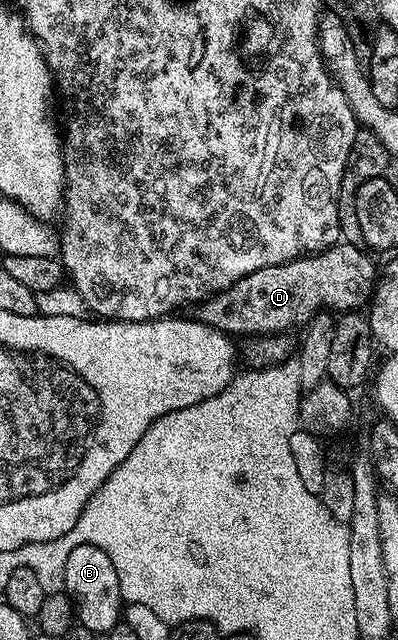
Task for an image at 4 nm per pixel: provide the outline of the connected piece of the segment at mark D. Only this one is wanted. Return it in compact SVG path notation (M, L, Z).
M339 243L327 250L317 254L303 255L293 261L271 267L259 268L251 275L237 280L231 287L217 293L200 304L198 320L207 326L213 326L222 333L230 336L274 336L291 331L289 329L309 324L314 317L318 316L324 309L331 307L337 313L354 312L364 308L372 298L376 284L379 279L379 269L375 267L374 258L363 250L348 243Z

